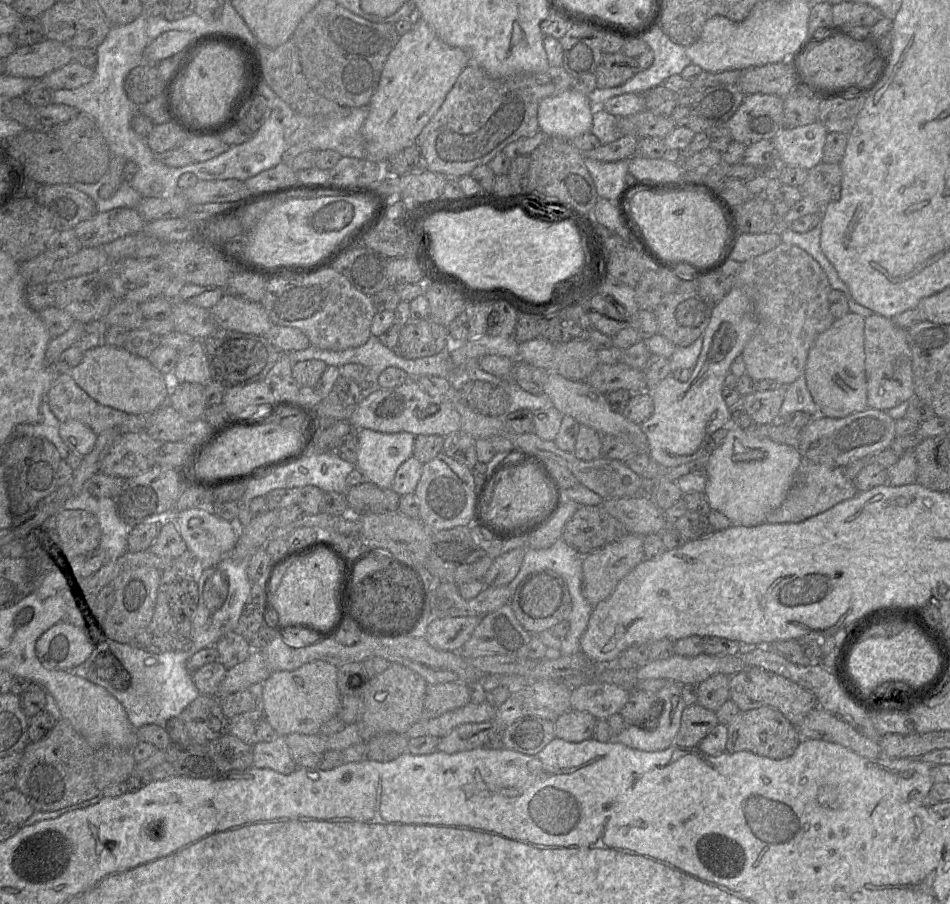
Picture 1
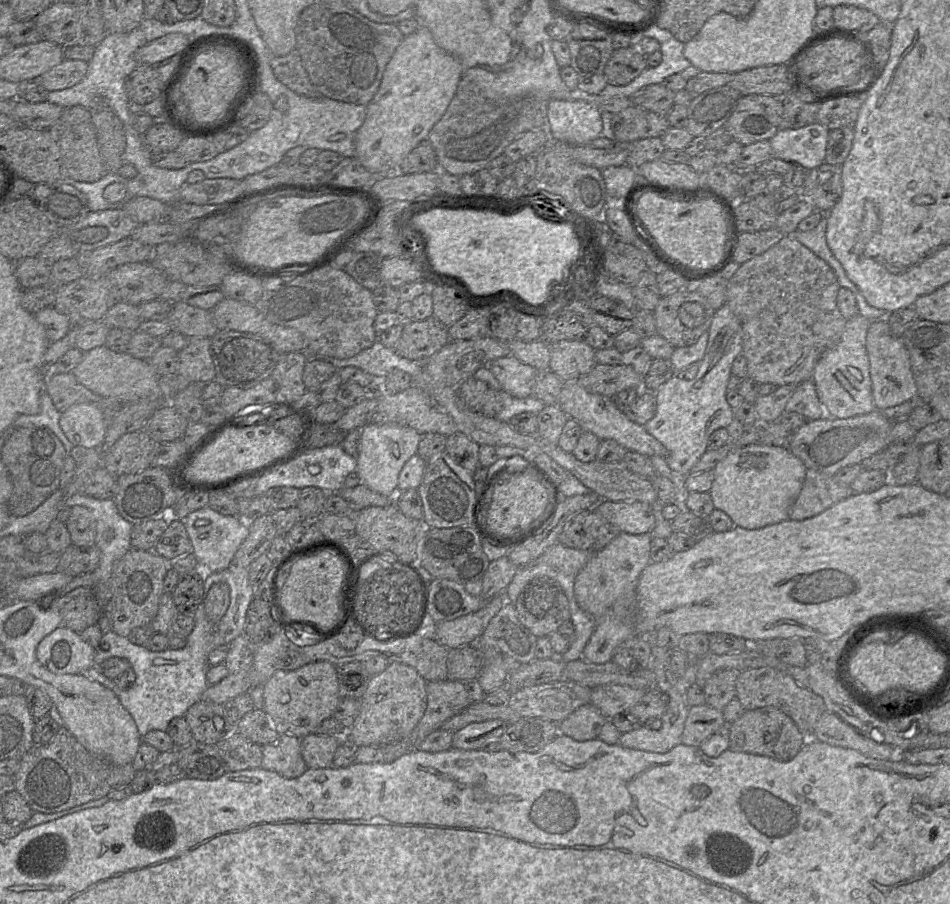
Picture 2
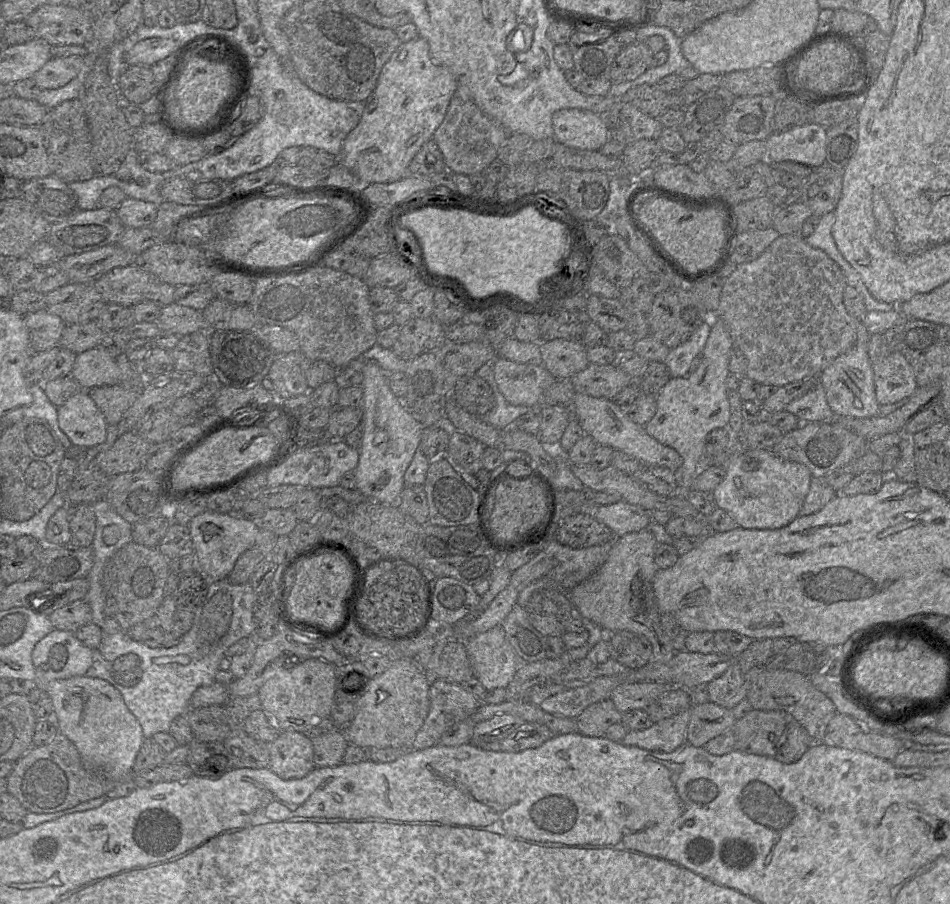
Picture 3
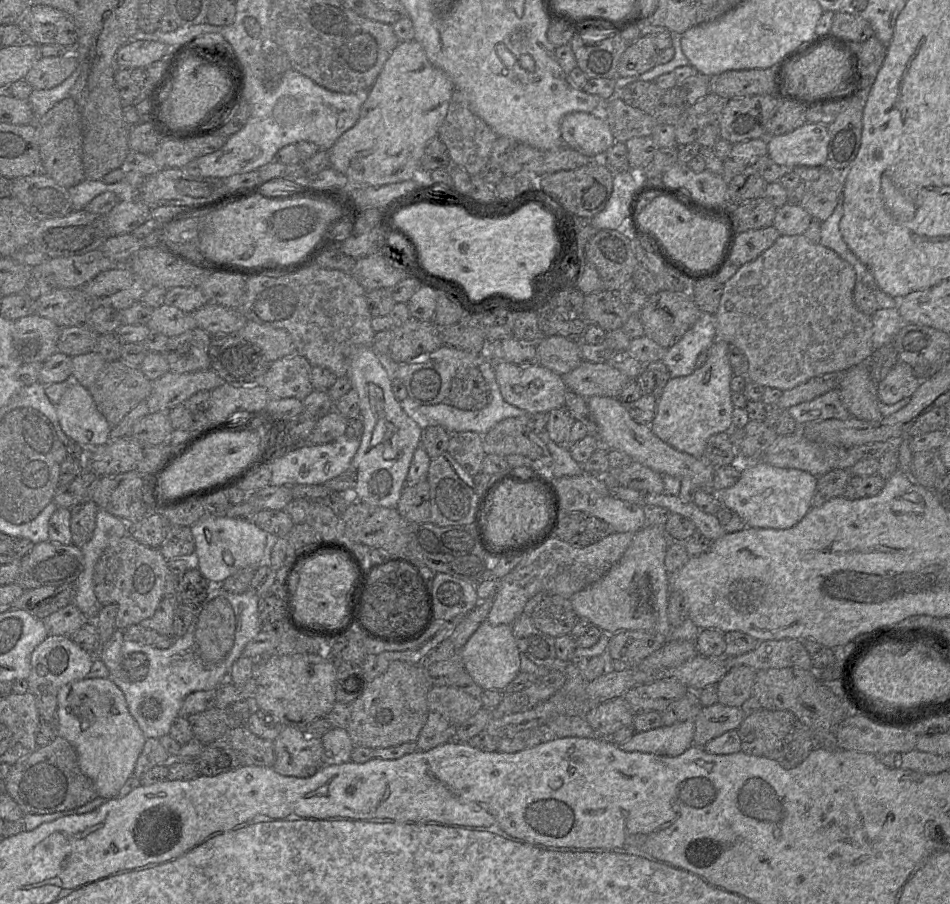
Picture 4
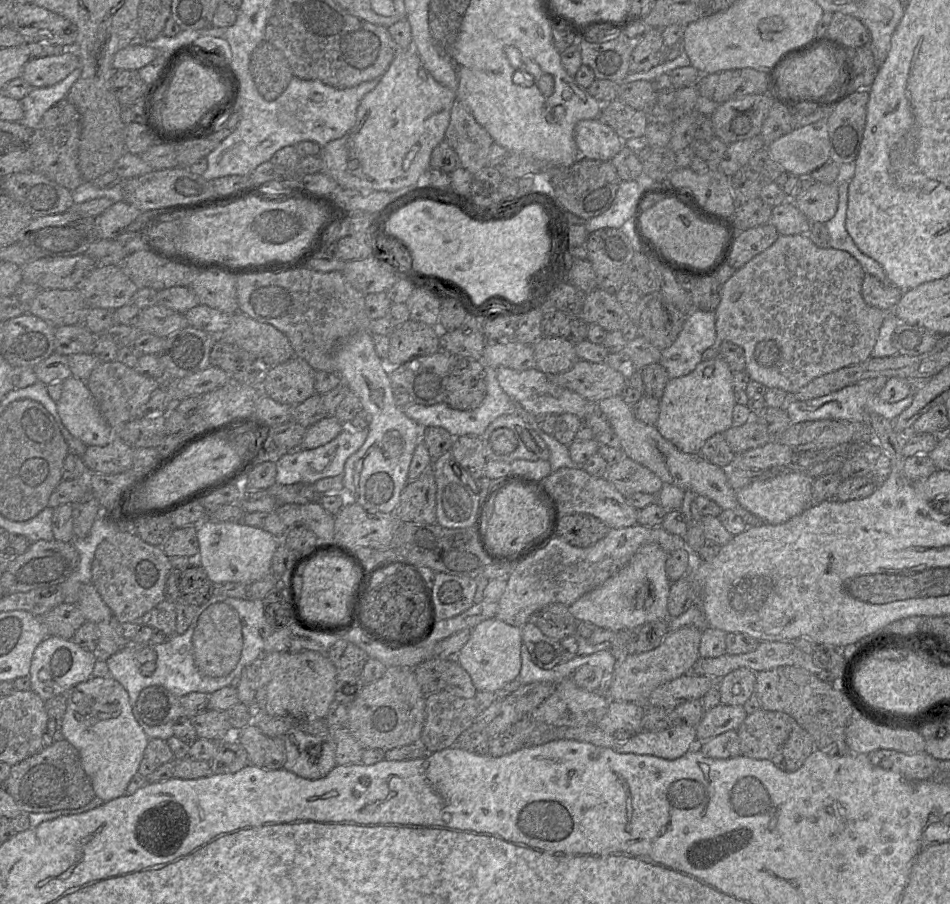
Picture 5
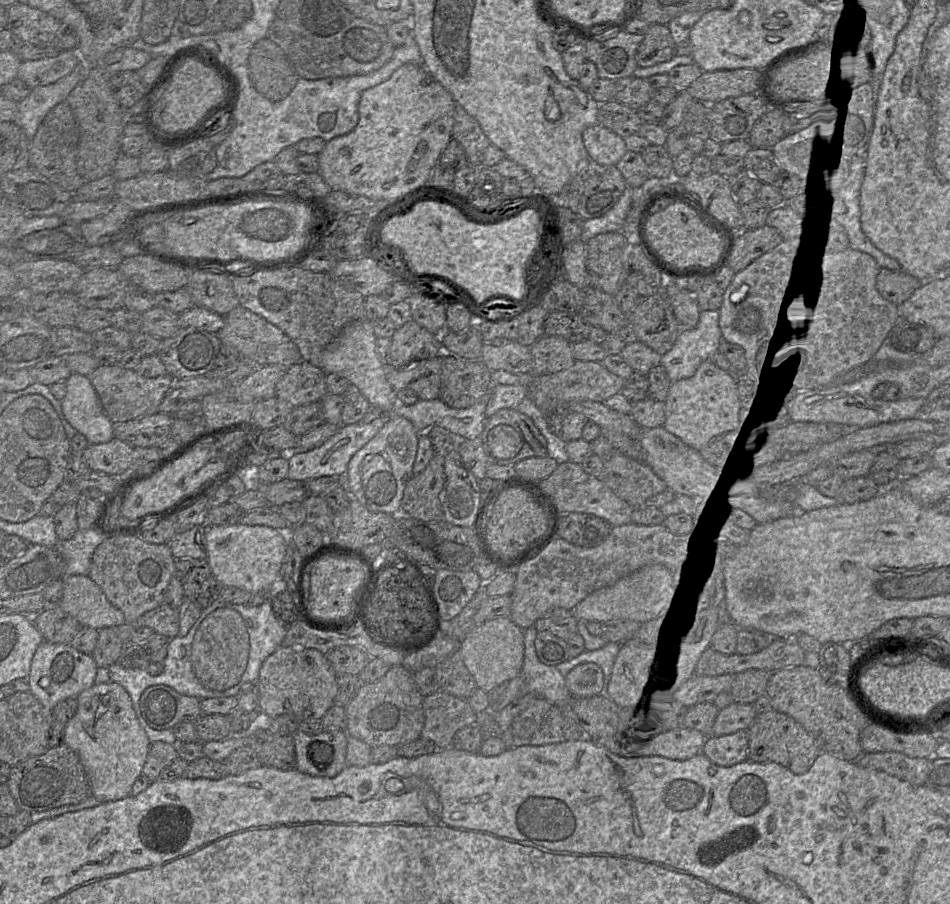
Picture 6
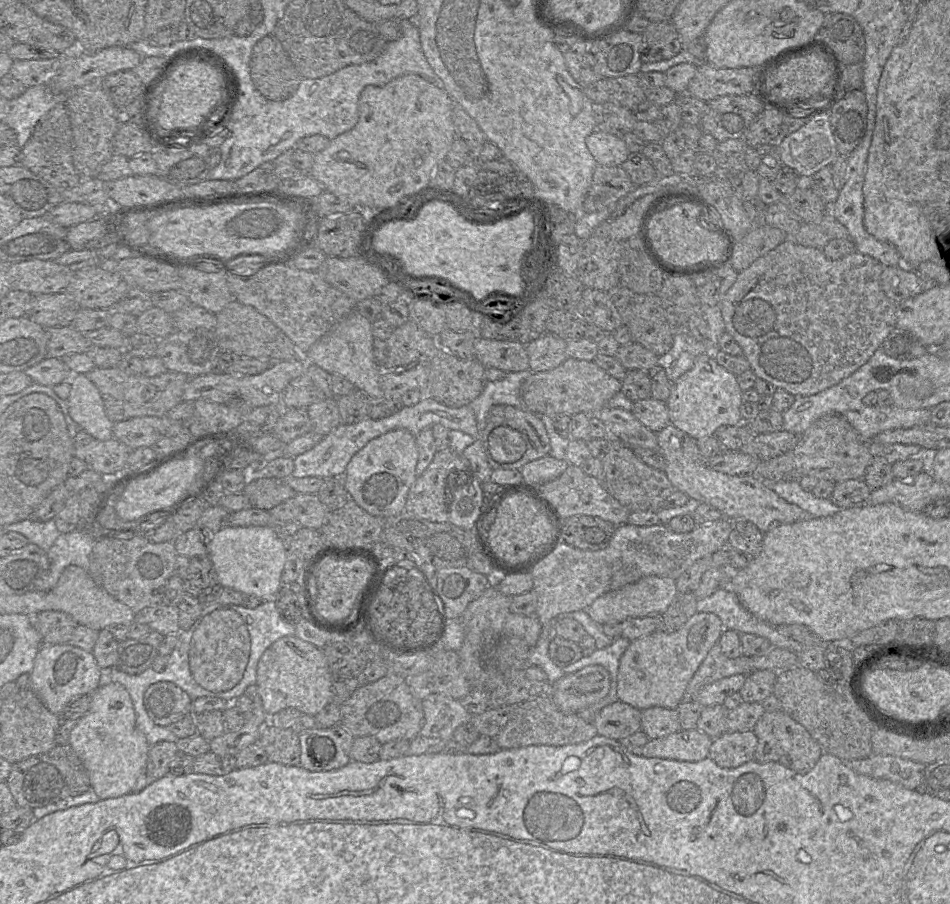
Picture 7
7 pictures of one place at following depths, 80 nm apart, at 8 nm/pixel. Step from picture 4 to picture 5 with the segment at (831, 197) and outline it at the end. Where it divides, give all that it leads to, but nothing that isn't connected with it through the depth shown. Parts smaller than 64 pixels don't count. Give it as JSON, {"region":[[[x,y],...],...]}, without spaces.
{"region":[[[815,182],[807,191],[793,199],[811,223],[826,223],[838,208],[837,183]]]}

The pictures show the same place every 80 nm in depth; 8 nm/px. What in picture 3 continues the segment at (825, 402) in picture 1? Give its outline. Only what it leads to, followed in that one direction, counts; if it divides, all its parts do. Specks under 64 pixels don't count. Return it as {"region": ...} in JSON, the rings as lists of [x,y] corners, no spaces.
{"region":[[[861,321],[854,345],[819,374],[820,385],[825,390],[827,403],[836,417],[870,418],[879,413],[874,374],[868,355],[868,342],[869,333]]]}

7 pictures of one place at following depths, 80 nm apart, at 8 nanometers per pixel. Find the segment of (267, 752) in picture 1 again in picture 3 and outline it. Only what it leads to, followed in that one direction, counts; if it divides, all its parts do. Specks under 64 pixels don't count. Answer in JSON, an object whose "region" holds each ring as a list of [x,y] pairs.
{"region":[[[281,731],[280,735],[269,743],[267,767],[280,778],[287,780],[300,779],[308,775],[315,768],[310,735],[296,731]]]}

